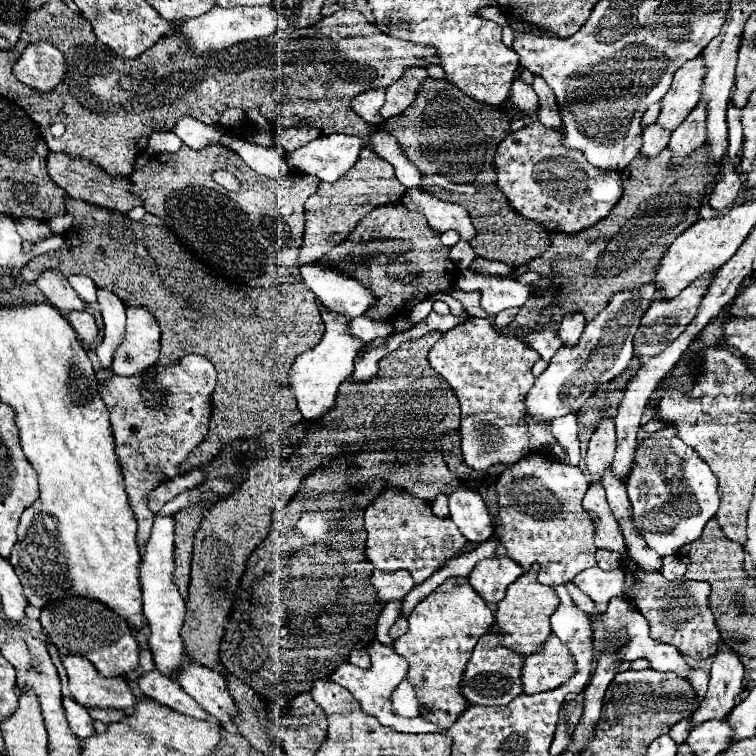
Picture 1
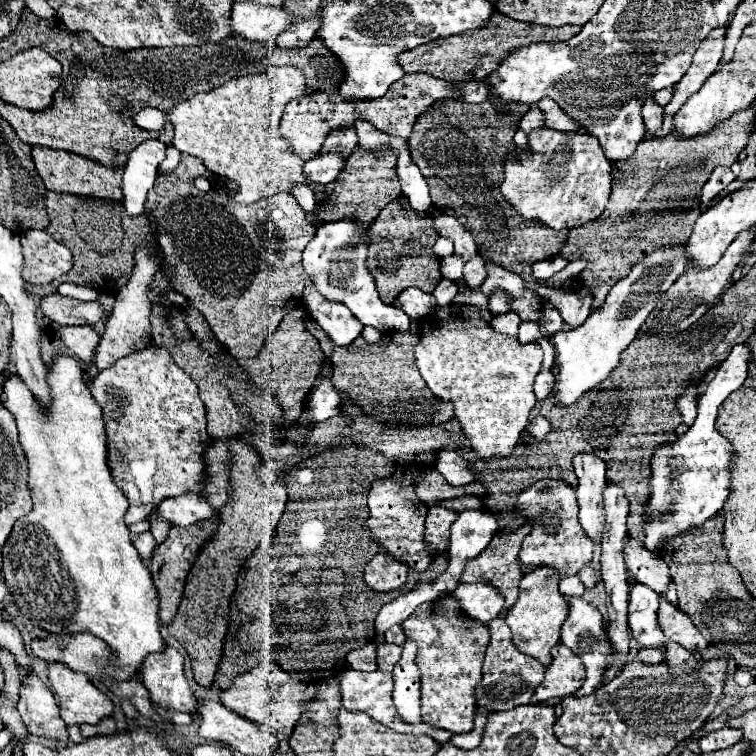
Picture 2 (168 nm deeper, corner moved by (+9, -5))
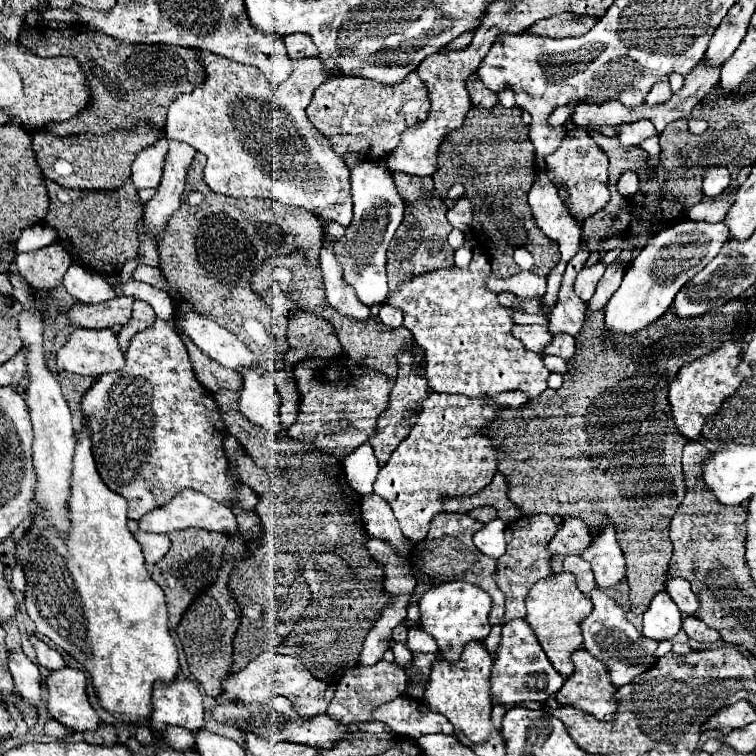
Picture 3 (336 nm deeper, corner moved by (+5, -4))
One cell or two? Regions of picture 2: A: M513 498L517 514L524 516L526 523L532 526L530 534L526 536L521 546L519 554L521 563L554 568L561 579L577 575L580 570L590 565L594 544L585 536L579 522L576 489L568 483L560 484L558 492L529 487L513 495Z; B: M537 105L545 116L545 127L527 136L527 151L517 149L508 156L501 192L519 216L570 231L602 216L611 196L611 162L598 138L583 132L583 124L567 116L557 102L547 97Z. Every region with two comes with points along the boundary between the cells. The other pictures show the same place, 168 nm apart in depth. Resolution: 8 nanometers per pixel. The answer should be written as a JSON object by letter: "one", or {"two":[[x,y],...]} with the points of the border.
{"A":"one","B":{"two":[[545,127],[564,130],[582,132]]}}

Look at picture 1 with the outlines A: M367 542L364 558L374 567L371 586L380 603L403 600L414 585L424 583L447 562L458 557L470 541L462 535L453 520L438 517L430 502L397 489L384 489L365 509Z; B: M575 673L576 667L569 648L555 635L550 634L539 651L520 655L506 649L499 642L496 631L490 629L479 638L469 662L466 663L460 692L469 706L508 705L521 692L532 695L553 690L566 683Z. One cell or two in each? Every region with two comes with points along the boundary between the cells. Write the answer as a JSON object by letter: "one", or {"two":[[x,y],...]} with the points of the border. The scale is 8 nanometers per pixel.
{"A":{"two":[[375,571],[404,569],[415,584]]},"B":{"two":[[524,655],[521,658],[519,670],[522,691]]}}

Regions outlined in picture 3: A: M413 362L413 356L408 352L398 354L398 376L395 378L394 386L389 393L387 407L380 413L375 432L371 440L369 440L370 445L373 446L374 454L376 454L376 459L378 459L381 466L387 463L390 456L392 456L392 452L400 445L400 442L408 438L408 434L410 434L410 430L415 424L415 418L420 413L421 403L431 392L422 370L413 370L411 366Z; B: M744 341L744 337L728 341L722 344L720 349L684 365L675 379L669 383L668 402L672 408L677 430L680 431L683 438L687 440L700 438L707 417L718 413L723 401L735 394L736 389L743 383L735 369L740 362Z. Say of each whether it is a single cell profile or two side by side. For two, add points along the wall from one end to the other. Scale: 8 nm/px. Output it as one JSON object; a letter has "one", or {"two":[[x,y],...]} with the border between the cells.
{"A":"one","B":"one"}

